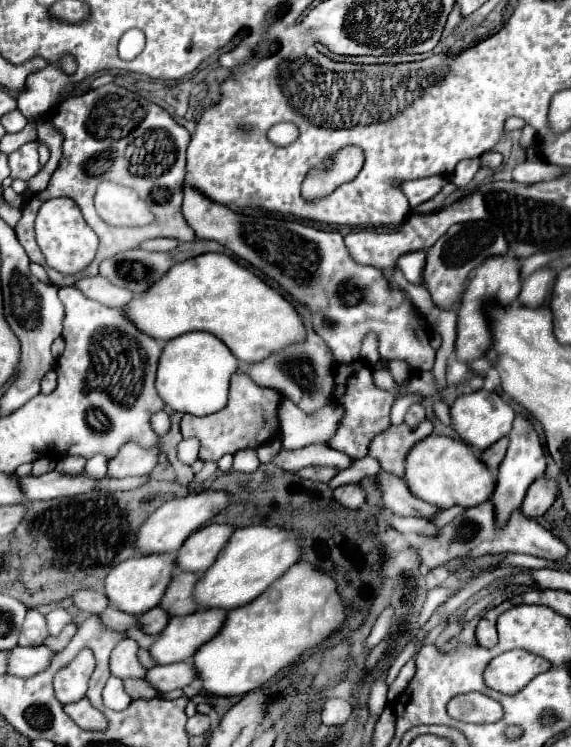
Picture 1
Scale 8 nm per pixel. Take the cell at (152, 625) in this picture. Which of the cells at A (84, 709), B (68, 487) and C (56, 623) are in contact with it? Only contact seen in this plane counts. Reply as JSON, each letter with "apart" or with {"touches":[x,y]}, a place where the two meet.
{"A":"apart","B":"apart","C":"apart"}

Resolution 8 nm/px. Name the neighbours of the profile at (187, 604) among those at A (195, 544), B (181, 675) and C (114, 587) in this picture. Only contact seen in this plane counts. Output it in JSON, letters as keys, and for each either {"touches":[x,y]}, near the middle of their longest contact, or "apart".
{"A":{"touches":[187,571]},"B":"apart","C":{"touches":[166,587]}}

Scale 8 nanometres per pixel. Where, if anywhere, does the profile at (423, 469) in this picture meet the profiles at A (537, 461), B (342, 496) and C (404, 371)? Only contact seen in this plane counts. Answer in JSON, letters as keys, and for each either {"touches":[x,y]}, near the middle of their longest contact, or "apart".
{"A":{"touches":[495,486]},"B":"apart","C":"apart"}

